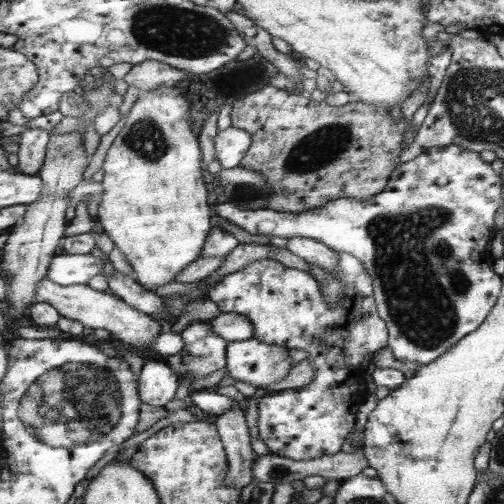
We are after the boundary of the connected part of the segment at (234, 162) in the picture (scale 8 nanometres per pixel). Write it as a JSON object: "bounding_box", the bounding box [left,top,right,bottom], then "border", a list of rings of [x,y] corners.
{"bounding_box":[214,126,253,169],"border":[[[230,126],[220,130],[214,136],[214,152],[222,169],[234,169],[240,166],[250,149],[253,138],[249,132]]]}

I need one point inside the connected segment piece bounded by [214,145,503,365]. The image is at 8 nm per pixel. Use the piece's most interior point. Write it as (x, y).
(424, 240)

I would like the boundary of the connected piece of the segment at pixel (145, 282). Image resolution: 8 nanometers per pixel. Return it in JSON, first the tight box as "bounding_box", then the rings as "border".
{"bounding_box":[96,84,210,292],"border":[[[178,84],[172,86],[162,85],[161,87],[140,93],[134,102],[131,110],[126,118],[124,127],[119,132],[118,137],[114,140],[108,155],[104,162],[104,180],[102,180],[102,197],[98,204],[98,212],[96,220],[100,222],[105,233],[111,238],[115,246],[118,247],[127,256],[127,260],[136,272],[136,282],[143,286],[146,290],[154,292],[153,288],[162,288],[164,284],[170,284],[177,280],[178,276],[190,266],[196,259],[200,258],[204,244],[210,232],[210,204],[206,200],[206,182],[202,178],[202,154],[200,154],[200,146],[196,134],[192,132],[192,123],[190,120],[191,106],[189,98]]]}

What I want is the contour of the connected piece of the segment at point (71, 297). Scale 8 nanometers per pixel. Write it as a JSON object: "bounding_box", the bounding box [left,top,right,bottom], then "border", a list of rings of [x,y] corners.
{"bounding_box":[34,278,166,355],"border":[[[48,278],[43,279],[38,284],[34,302],[51,304],[61,316],[77,320],[86,328],[104,328],[110,332],[112,339],[117,339],[124,347],[127,346],[130,350],[137,350],[138,354],[142,355],[152,348],[153,340],[166,327],[149,314],[139,311],[133,305],[126,304],[126,301],[120,297],[113,296],[112,293],[97,292],[84,284],[62,287],[48,280]]]}

